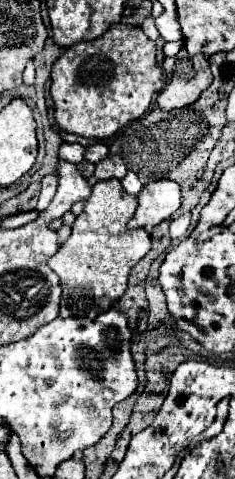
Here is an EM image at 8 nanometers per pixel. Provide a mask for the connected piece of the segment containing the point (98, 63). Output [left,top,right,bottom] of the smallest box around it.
[50,23,166,141]

